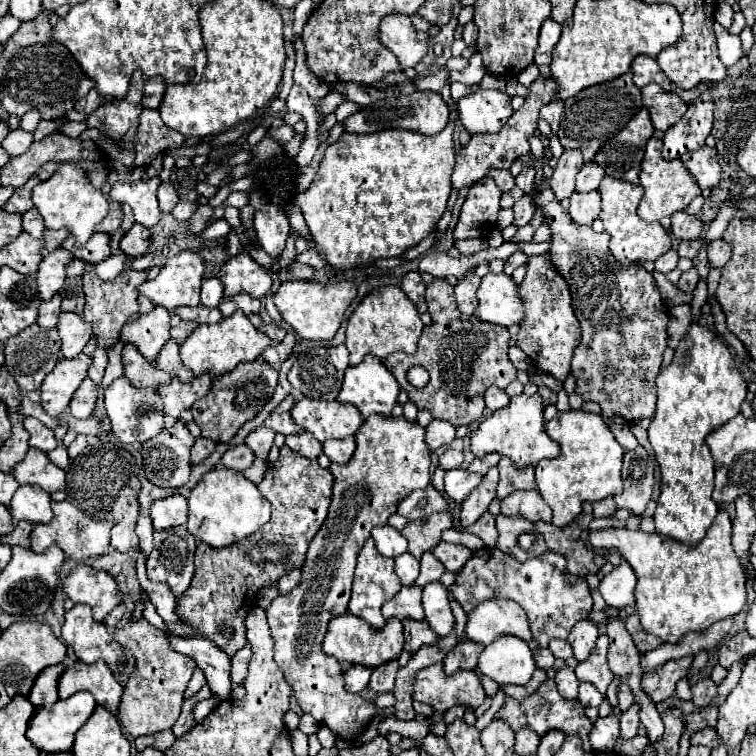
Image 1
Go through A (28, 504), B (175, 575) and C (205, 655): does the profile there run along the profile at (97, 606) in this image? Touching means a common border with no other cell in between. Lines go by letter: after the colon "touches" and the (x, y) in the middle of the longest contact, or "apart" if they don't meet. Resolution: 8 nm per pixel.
A: apart
B: apart
C: apart

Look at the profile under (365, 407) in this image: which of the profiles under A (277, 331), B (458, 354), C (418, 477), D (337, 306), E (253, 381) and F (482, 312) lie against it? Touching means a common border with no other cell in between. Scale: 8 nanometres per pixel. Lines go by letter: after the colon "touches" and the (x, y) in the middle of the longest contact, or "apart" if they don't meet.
A: apart
B: touches (391, 373)
C: touches (377, 415)
D: apart
E: apart
F: apart

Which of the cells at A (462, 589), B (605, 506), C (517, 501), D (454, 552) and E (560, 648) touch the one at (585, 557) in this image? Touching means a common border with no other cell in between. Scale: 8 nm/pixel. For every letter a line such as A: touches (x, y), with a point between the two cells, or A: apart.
A: touches (565, 563)
B: touches (593, 510)
C: touches (542, 521)
D: apart
E: apart

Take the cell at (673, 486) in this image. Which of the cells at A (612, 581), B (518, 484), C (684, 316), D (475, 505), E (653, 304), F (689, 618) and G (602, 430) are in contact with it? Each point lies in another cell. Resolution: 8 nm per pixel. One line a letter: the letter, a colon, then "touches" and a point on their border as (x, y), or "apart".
A: apart
B: apart
C: touches (683, 336)
D: apart
E: touches (656, 392)
F: touches (683, 542)
G: apart

